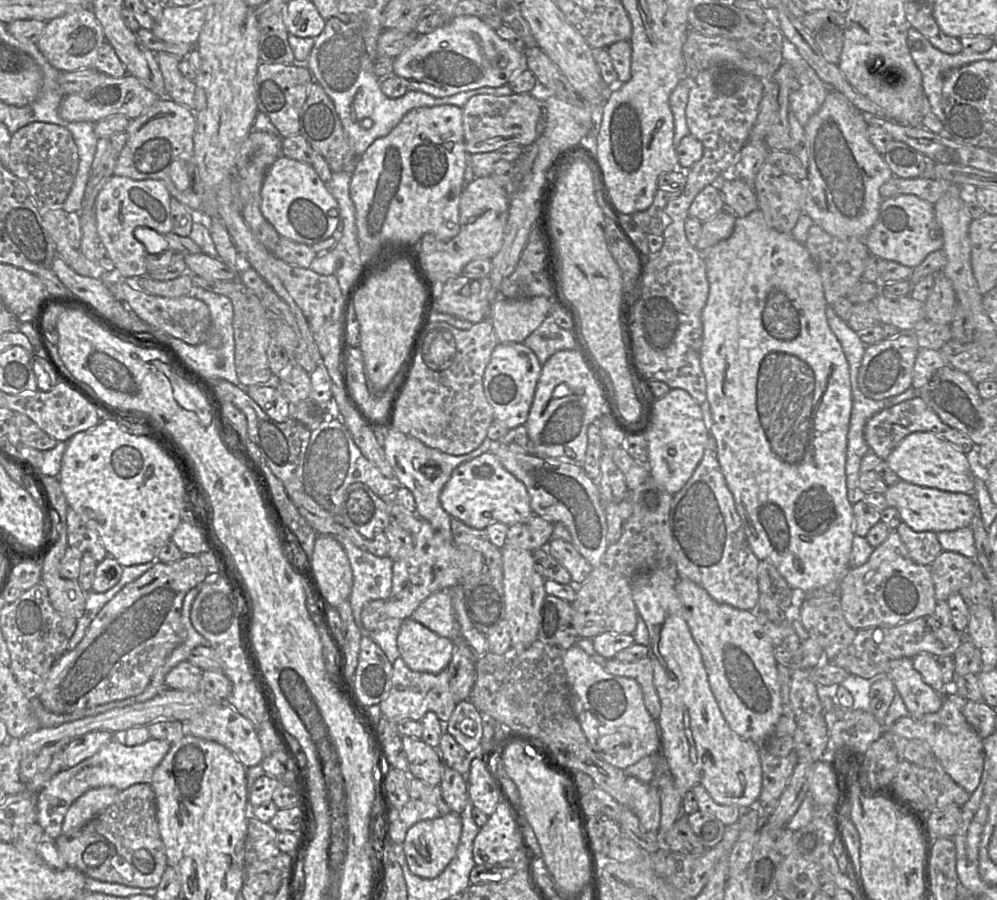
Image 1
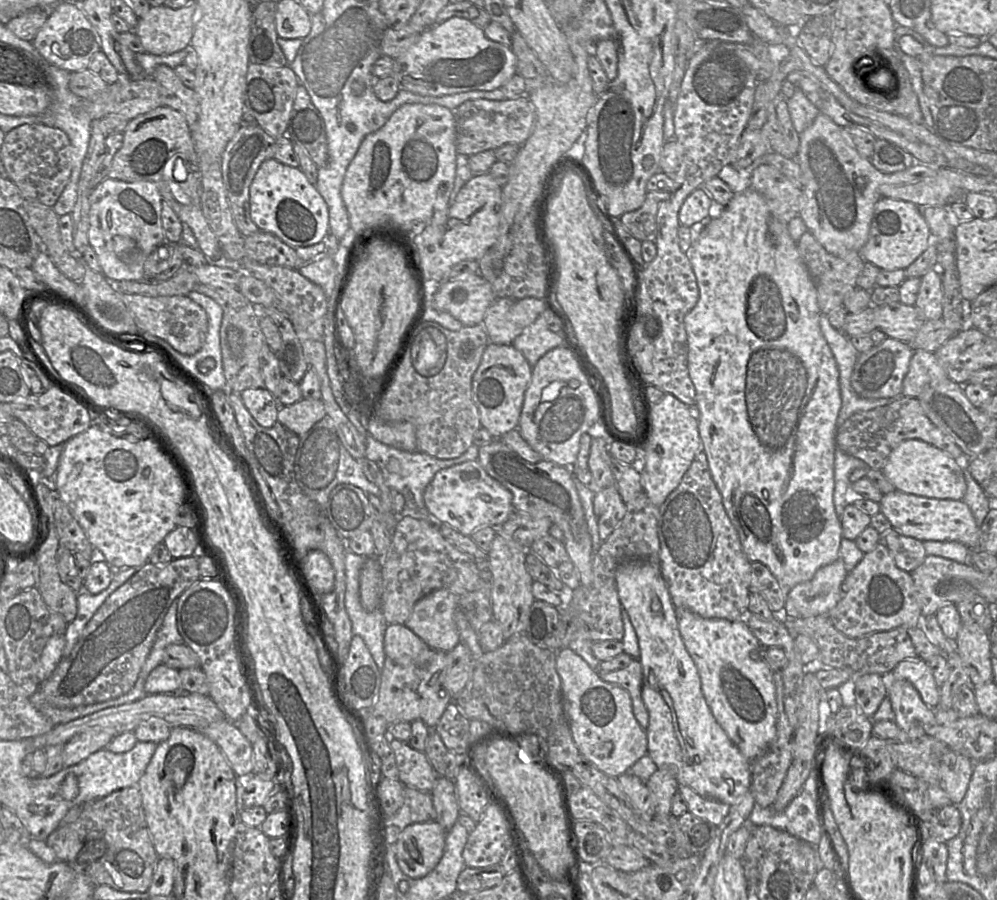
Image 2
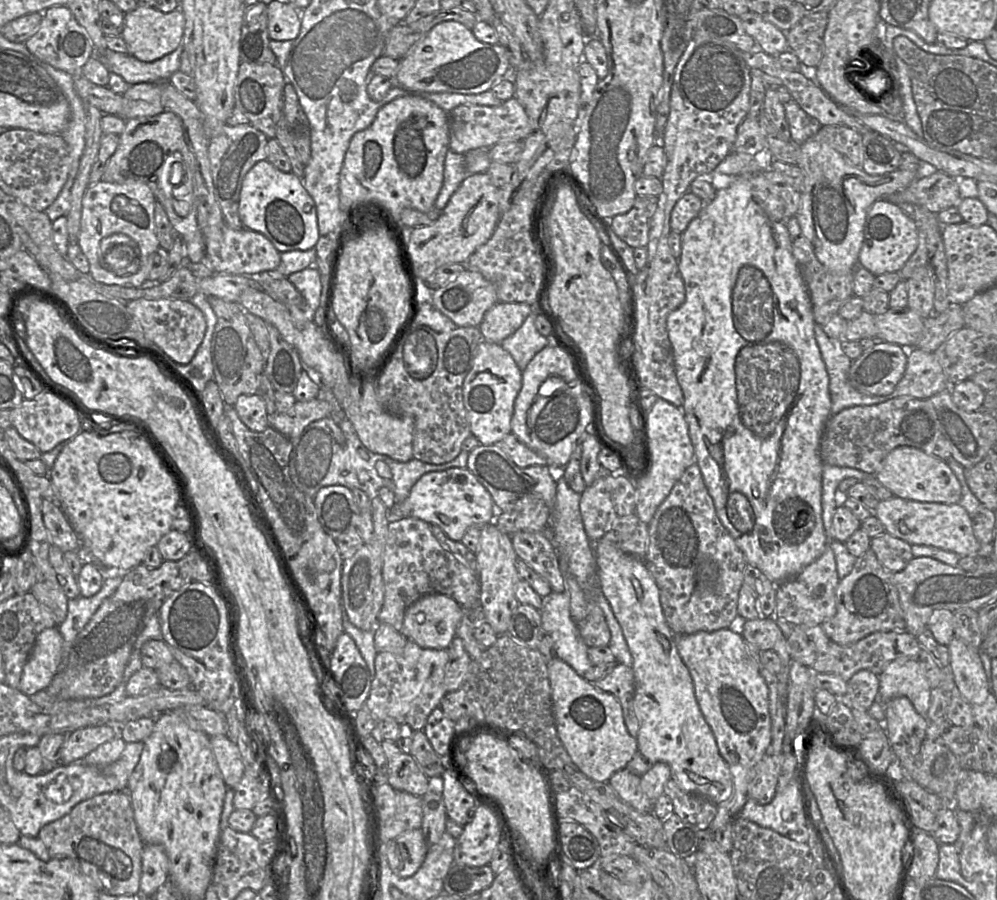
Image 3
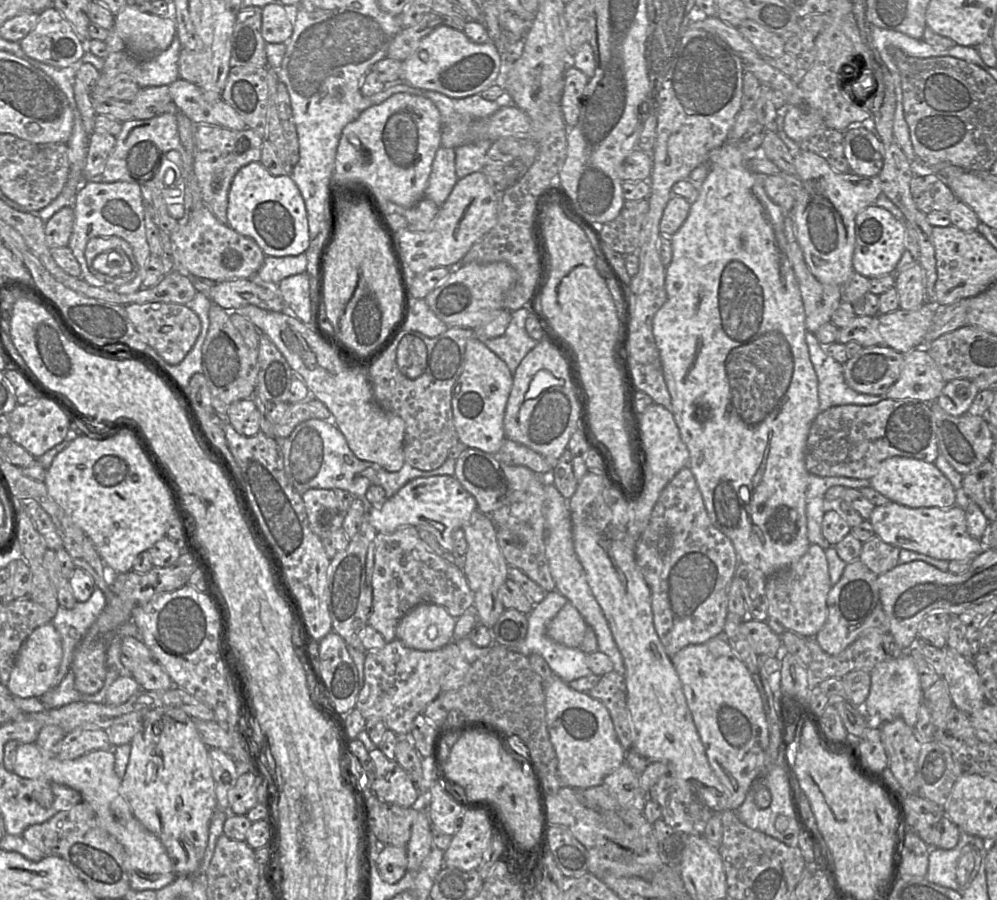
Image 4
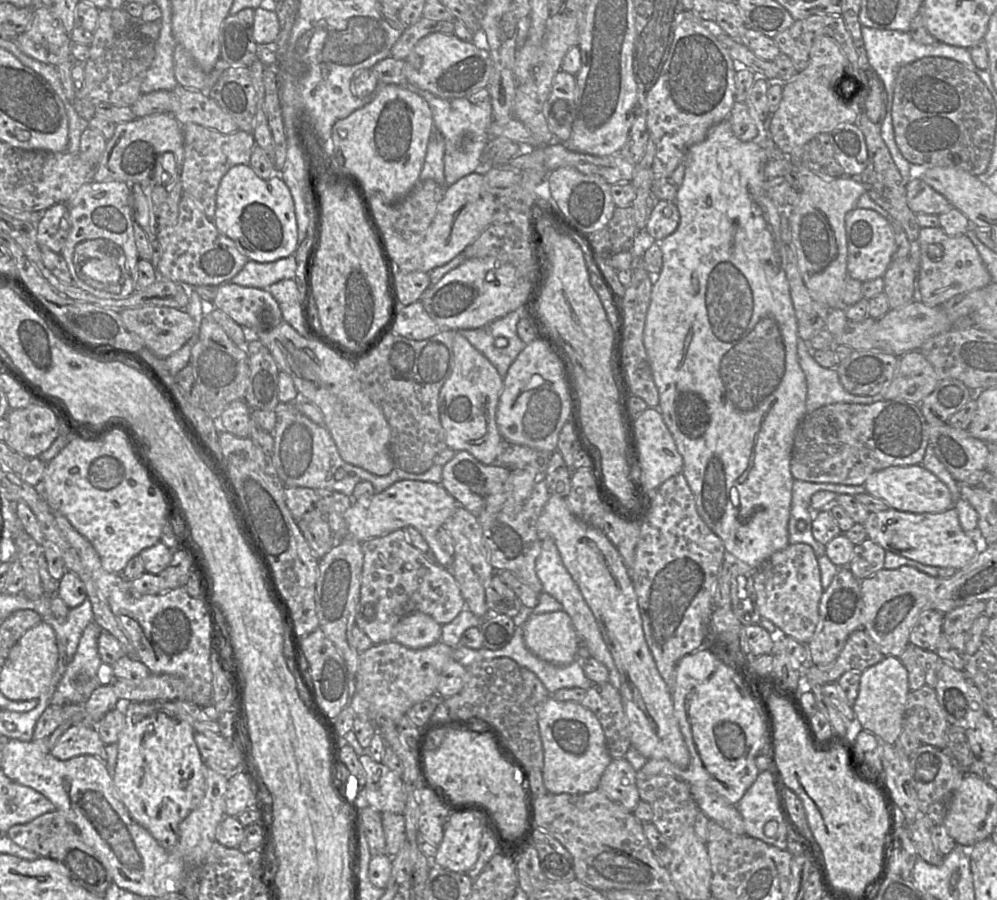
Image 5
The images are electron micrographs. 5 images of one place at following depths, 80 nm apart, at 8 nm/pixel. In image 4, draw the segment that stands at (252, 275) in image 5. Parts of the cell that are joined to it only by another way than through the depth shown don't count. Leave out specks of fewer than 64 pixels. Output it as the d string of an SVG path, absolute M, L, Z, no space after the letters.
M305 253L297 256L266 257L254 275L263 282L278 284L289 276L306 272L307 263Z

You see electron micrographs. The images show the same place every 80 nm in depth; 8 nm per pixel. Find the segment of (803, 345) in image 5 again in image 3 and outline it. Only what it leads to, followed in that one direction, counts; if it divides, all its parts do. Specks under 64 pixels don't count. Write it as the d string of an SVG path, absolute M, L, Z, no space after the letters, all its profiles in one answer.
M815 324L814 332L829 377L831 414L835 415L843 409L855 407L854 403L880 401L883 396L863 395L850 385L848 373L852 360L843 352L842 340L828 337L821 325Z

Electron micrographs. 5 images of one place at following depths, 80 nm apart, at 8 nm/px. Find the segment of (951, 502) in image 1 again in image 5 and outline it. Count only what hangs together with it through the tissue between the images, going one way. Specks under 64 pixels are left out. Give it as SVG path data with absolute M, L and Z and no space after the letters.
M953 506L937 513L909 513L888 507L884 511L869 513L863 525L867 539L886 552L924 565L961 570L979 553L974 536L962 529L957 510Z

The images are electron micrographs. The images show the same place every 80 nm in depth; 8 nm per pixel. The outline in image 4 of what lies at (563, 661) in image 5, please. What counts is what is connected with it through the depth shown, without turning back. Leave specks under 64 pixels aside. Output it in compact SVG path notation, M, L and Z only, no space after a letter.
M569 602L548 623L546 634L557 643L580 648L587 624L580 612Z

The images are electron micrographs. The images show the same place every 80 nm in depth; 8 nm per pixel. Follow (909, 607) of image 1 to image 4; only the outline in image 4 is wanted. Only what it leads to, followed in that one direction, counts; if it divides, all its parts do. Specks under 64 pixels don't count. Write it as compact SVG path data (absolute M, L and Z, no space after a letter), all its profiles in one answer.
M860 560L848 563L827 597L827 619L815 635L820 647L830 655L845 650L868 630L889 631L889 621L881 611L882 598L877 584L878 575L870 571Z

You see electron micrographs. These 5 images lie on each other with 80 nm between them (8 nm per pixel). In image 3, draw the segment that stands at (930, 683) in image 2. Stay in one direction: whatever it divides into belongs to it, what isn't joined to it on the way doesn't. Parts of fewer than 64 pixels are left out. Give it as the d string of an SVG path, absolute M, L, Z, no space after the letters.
M898 658L887 665L878 678L879 702L886 704L893 698L905 696L917 713L926 715L932 689L917 659Z

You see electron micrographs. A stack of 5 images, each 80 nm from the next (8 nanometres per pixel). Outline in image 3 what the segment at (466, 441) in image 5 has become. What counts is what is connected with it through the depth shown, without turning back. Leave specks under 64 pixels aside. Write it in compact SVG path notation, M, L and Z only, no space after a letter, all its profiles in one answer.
M483 341L476 350L472 366L463 382L463 403L467 412L467 420L470 425L471 435L476 437L481 445L494 445L511 433L511 419L514 412L514 404L522 387L522 371L515 363L509 352L500 344Z

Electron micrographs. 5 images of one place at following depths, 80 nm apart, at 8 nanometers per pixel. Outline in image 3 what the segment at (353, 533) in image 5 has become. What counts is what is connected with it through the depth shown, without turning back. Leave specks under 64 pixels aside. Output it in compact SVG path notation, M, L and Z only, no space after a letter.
M454 467L423 475L404 501L388 509L387 519L389 523L404 518L420 519L441 528L451 540L460 541L470 528L491 524L501 513L490 493L466 467Z

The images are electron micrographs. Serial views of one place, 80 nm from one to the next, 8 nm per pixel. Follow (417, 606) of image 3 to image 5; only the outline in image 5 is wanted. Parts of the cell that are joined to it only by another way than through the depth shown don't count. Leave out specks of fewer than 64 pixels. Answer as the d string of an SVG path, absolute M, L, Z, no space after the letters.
M413 612L403 616L393 629L391 640L411 648L420 649L440 641L442 625L430 615Z

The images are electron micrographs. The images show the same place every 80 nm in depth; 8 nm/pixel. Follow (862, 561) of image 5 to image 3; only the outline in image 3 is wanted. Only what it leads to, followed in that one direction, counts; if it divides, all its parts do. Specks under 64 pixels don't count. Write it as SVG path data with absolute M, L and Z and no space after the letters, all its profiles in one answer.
M887 532L871 539L872 550L881 565L890 572L899 572L914 558L912 545Z

